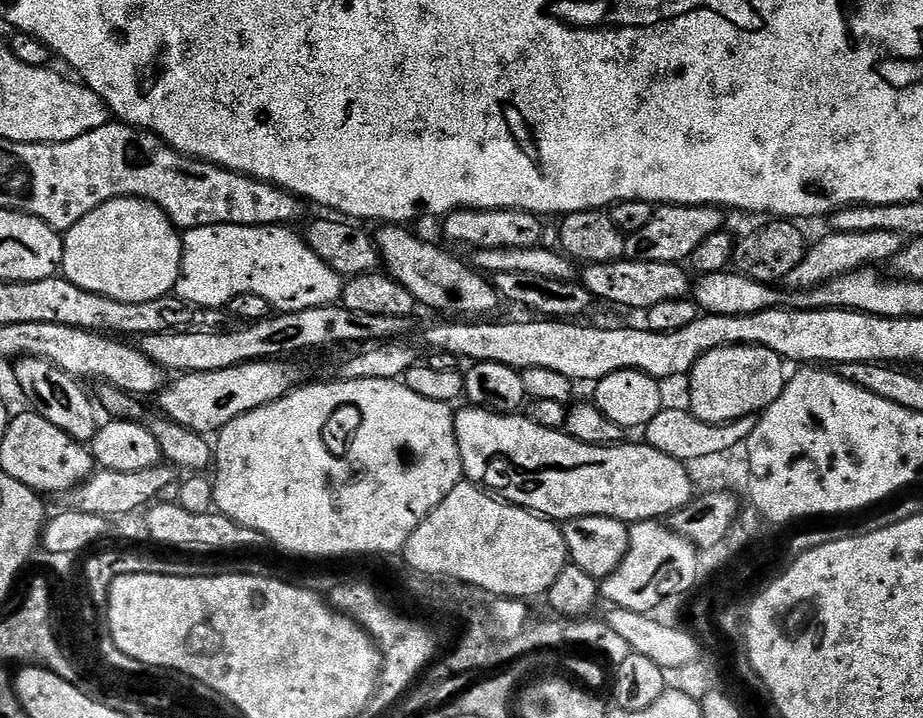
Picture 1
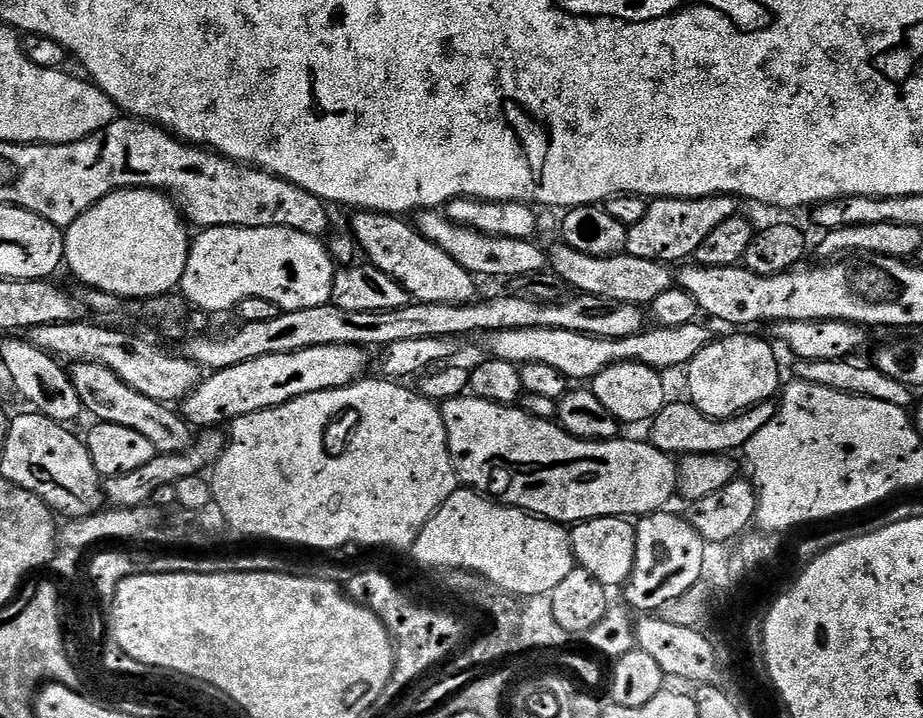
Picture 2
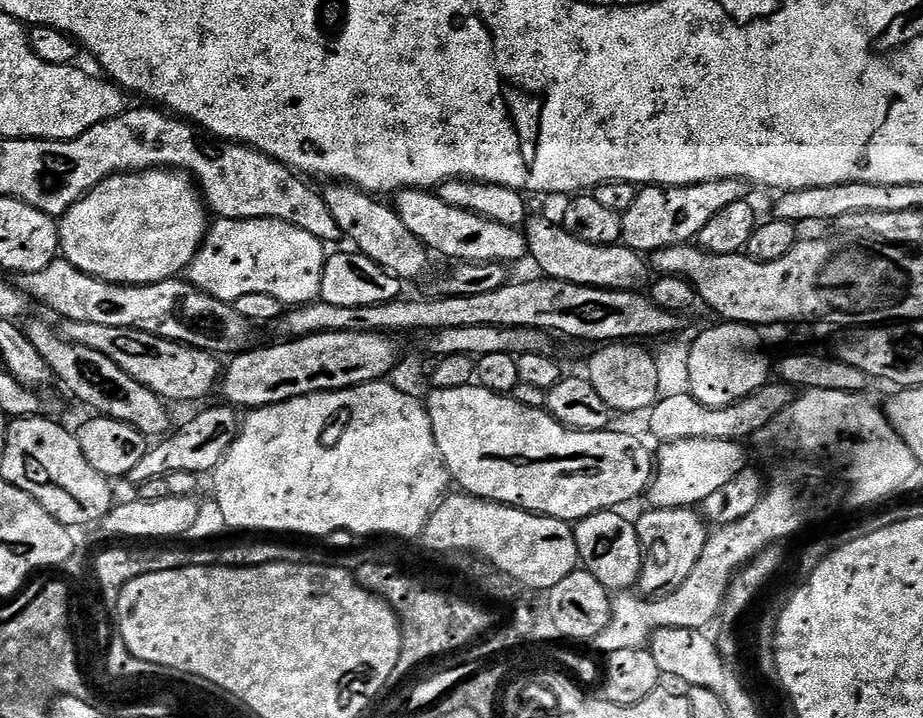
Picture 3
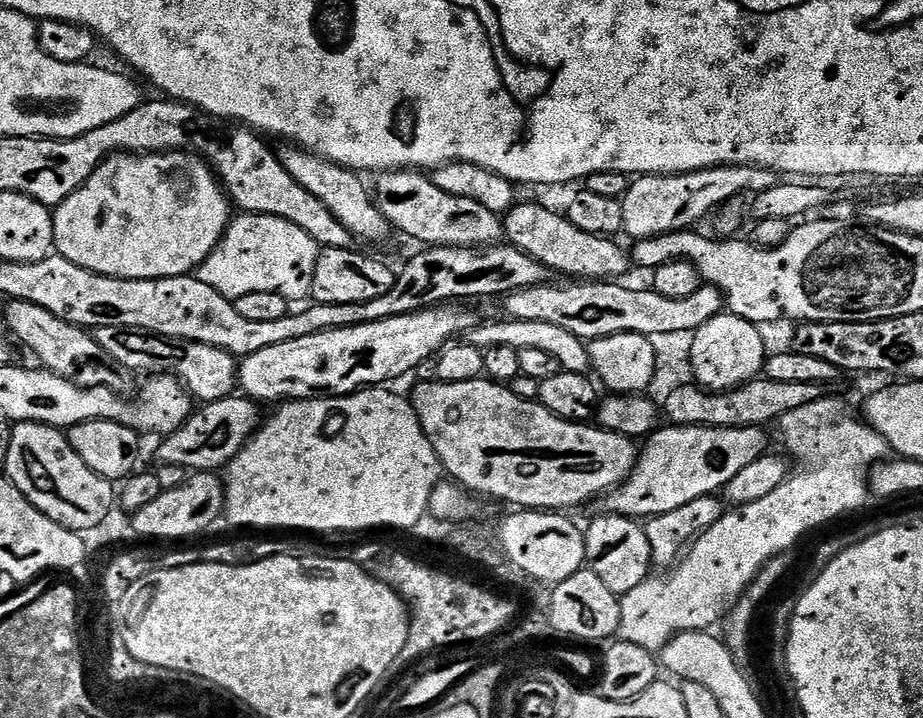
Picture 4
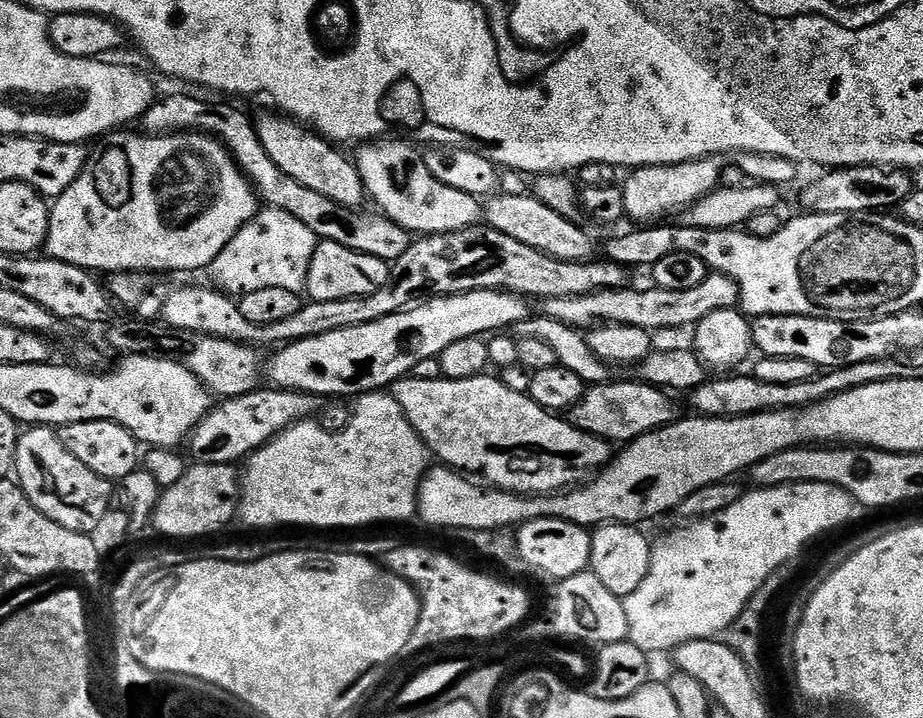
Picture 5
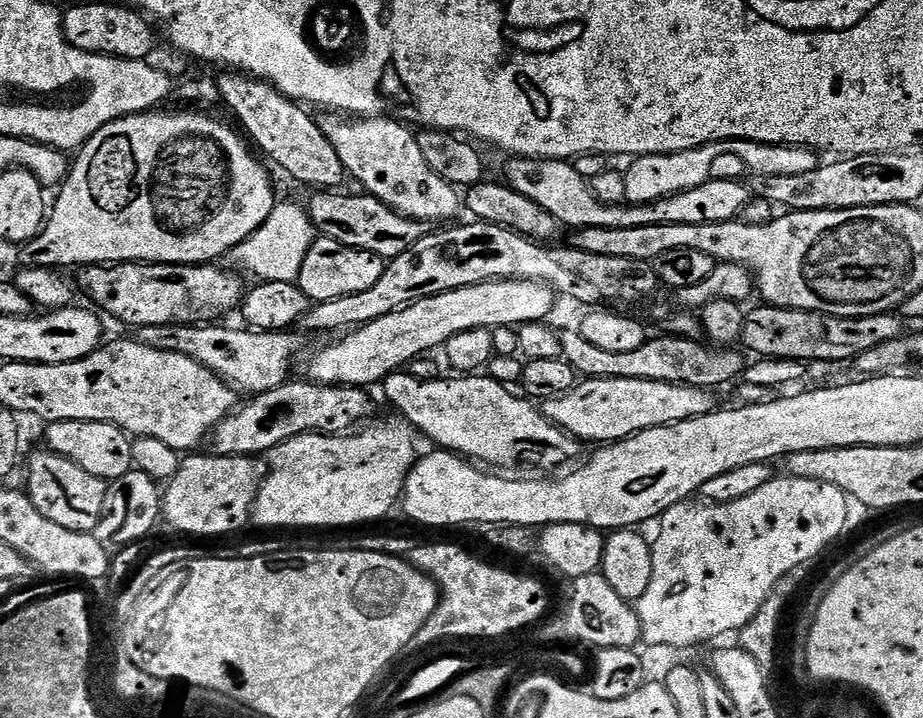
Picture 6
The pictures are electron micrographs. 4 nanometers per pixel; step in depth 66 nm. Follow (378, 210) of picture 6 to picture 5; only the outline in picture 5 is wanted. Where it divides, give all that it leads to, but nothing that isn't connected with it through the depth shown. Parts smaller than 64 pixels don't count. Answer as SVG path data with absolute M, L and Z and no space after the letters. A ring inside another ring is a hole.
M168 96L165 100L163 97L144 111L143 124L143 131L154 136L204 132L207 136L216 137L236 159L236 165L244 171L255 188L257 197L263 203L265 200L268 208L281 208L286 210L286 214L294 214L294 218L298 218L298 222L302 222L320 240L338 242L338 246L350 246L350 250L374 254L389 262L402 258L402 254L406 254L413 242L413 233L407 232L387 216L371 216L364 212L365 210L344 208L338 202L330 202L330 198L322 198L322 194L317 194L314 190L306 190L302 182L294 182L294 178L274 166L274 158L266 154L266 146L262 146L258 138L253 117L248 117L242 109L235 108L232 104L211 104L210 101L199 100L196 96Z

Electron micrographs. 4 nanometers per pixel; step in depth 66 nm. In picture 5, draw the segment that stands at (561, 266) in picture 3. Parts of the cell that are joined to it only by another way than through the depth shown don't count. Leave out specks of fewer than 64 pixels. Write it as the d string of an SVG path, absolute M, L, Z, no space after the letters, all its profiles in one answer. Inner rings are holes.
M508 192L505 196L500 195L493 195L483 205L482 216L487 227L502 234L510 234L510 238L515 238L526 246L534 246L534 250L542 250L542 254L550 254L554 258L591 260L597 255L591 238L575 224L575 219L550 210L550 206L546 206L532 194L519 196L516 192Z

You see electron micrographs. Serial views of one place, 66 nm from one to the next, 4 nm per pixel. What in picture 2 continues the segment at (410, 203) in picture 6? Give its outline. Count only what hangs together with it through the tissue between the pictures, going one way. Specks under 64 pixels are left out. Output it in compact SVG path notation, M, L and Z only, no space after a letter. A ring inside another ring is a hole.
M424 210L415 217L414 224L420 233L434 246L446 250L458 266L462 266L477 278L483 276L532 276L535 272L545 271L549 267L545 249L540 249L536 242L509 236L492 236L489 232L475 232L465 224L455 224L450 217L440 210Z

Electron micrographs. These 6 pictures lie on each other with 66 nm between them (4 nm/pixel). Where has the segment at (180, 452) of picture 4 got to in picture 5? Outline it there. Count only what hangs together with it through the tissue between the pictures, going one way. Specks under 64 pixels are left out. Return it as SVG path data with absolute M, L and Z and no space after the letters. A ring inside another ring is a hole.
M261 386L254 389L250 394L221 399L202 418L202 422L198 422L198 426L193 430L192 435L188 437L186 449L188 448L189 453L187 452L187 455L189 457L192 455L191 459L198 464L220 463L235 465L236 460L240 460L239 462L247 461L252 453L269 444L282 430L286 430L292 424L297 424L299 420L309 419L313 415L312 411L315 410L316 404L318 404L318 400L315 396L275 386Z

